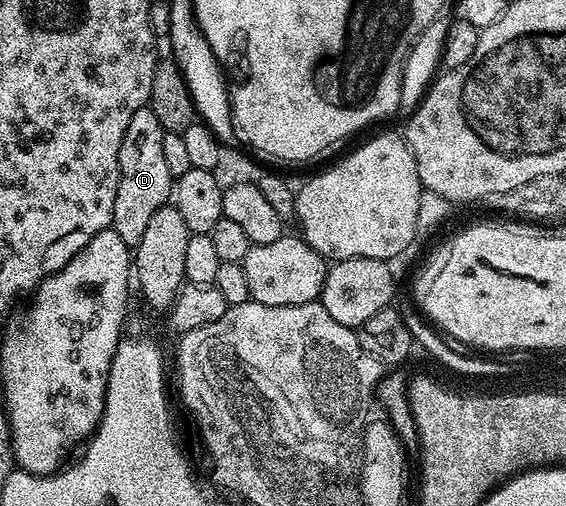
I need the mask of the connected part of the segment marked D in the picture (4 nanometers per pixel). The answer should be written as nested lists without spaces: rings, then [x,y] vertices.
[[[145,108],[134,112],[126,128],[126,136],[122,136],[118,196],[114,200],[111,229],[116,230],[118,236],[122,236],[129,248],[134,248],[140,243],[142,232],[146,232],[146,224],[150,224],[154,212],[169,205],[174,194],[174,179],[170,168],[166,168],[166,160],[162,153],[165,133],[162,124],[158,124],[158,116],[154,116],[150,108]]]

